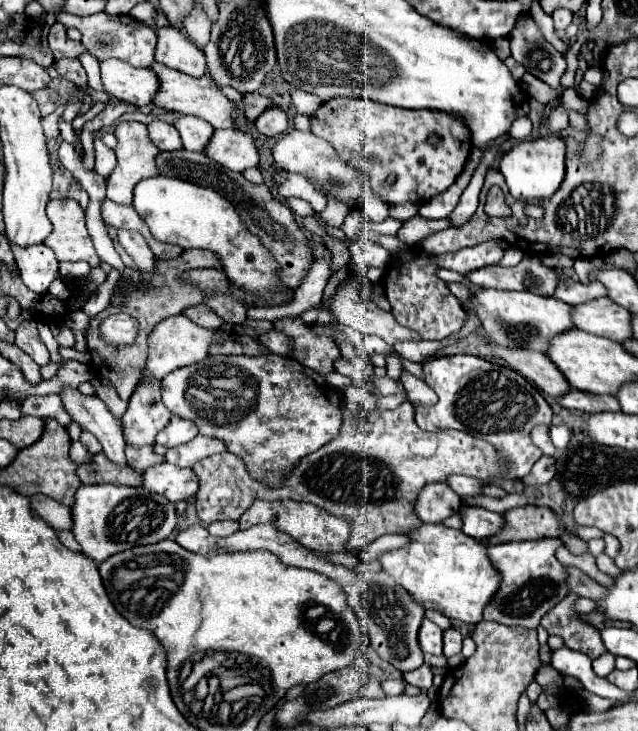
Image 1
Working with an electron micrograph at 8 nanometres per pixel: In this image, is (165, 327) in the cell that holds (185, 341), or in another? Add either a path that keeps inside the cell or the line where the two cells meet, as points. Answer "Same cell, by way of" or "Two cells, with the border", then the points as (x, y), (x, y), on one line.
Same cell, by way of (171, 342)

